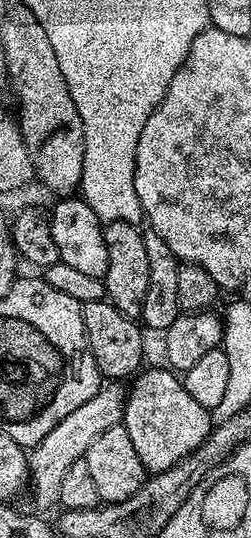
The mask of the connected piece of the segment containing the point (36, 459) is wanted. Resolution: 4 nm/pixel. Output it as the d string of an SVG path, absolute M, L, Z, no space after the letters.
M111 380L100 385L98 392L89 396L81 408L73 408L61 424L49 432L35 446L30 447L27 460L27 472L29 475L29 490L35 497L35 502L39 506L55 506L59 500L61 492L61 479L65 472L69 472L69 464L80 461L86 455L89 444L101 436L101 432L109 432L109 428L120 425L123 421L123 404L127 401L128 391L124 383L119 380Z

